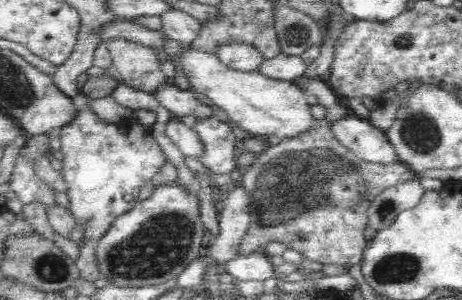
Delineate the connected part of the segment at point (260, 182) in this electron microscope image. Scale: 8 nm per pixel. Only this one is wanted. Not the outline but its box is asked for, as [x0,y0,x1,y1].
[238,77,417,268]

